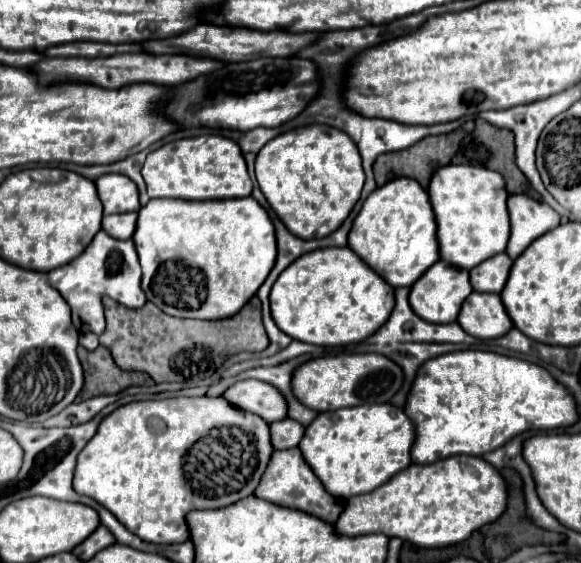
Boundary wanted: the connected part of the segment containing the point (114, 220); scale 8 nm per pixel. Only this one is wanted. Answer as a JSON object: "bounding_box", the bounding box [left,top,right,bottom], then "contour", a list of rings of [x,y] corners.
{"bounding_box":[102,212,138,240],"contour":[[[136,212],[104,216],[104,220],[102,220],[102,230],[108,232],[110,236],[114,236],[114,238],[126,240],[126,238],[132,238],[132,236],[134,236],[136,220],[138,220],[138,214],[136,214]]]}

